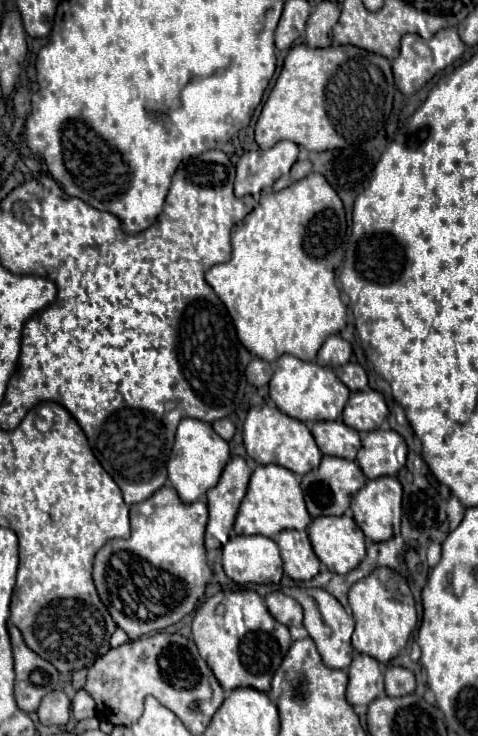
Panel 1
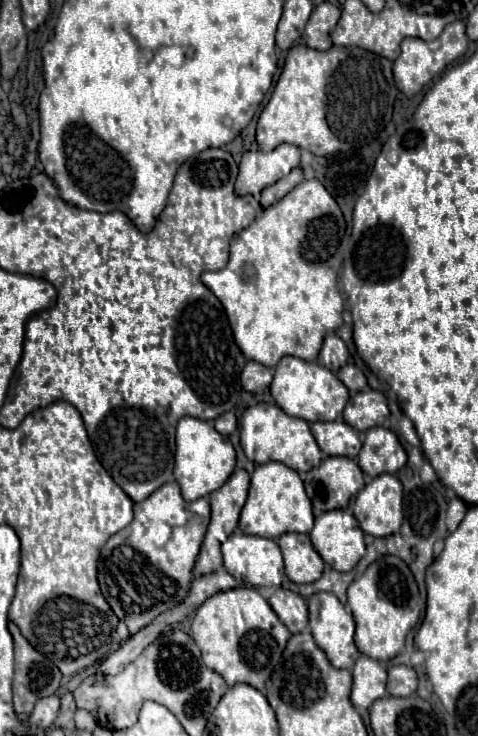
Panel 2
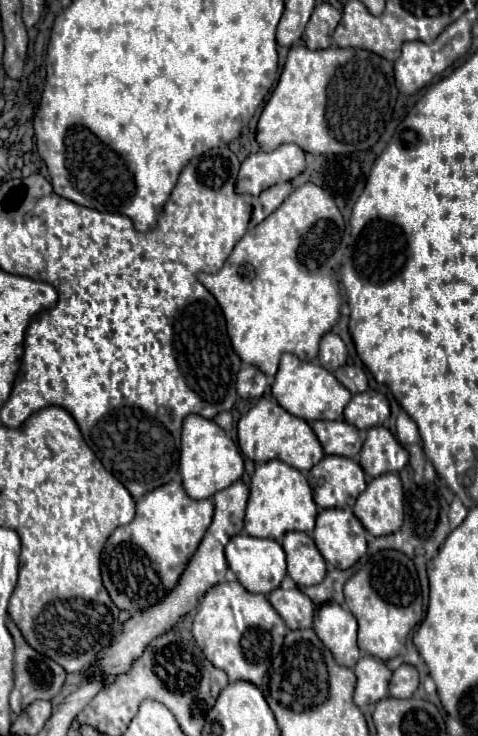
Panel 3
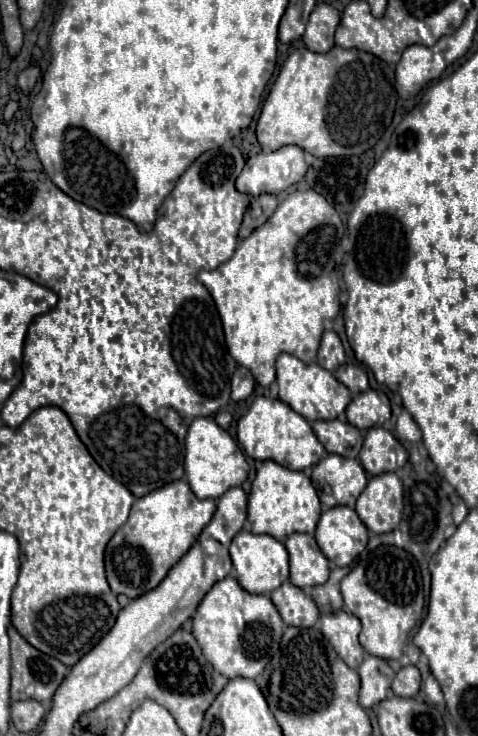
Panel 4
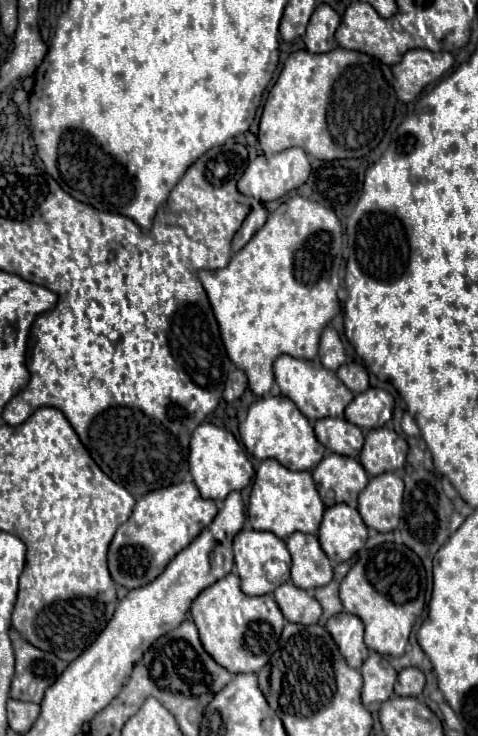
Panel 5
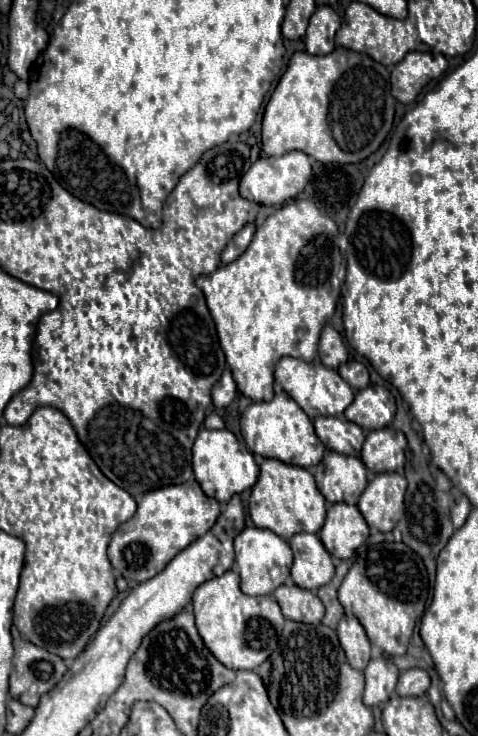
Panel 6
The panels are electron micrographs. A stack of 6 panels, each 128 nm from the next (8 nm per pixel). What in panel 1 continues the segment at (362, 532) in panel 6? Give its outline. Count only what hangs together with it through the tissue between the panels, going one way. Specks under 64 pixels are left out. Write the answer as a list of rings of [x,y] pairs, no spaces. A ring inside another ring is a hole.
[[[348,514],[318,516],[314,518],[308,534],[316,556],[330,572],[346,574],[366,556],[364,534]]]

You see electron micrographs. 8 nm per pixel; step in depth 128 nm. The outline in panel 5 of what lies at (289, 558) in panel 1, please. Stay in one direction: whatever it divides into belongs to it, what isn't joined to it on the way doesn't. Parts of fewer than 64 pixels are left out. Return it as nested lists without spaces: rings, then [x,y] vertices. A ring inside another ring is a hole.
[[[294,532],[286,540],[286,548],[292,554],[292,582],[298,588],[314,590],[326,586],[332,580],[332,566],[316,534]]]

